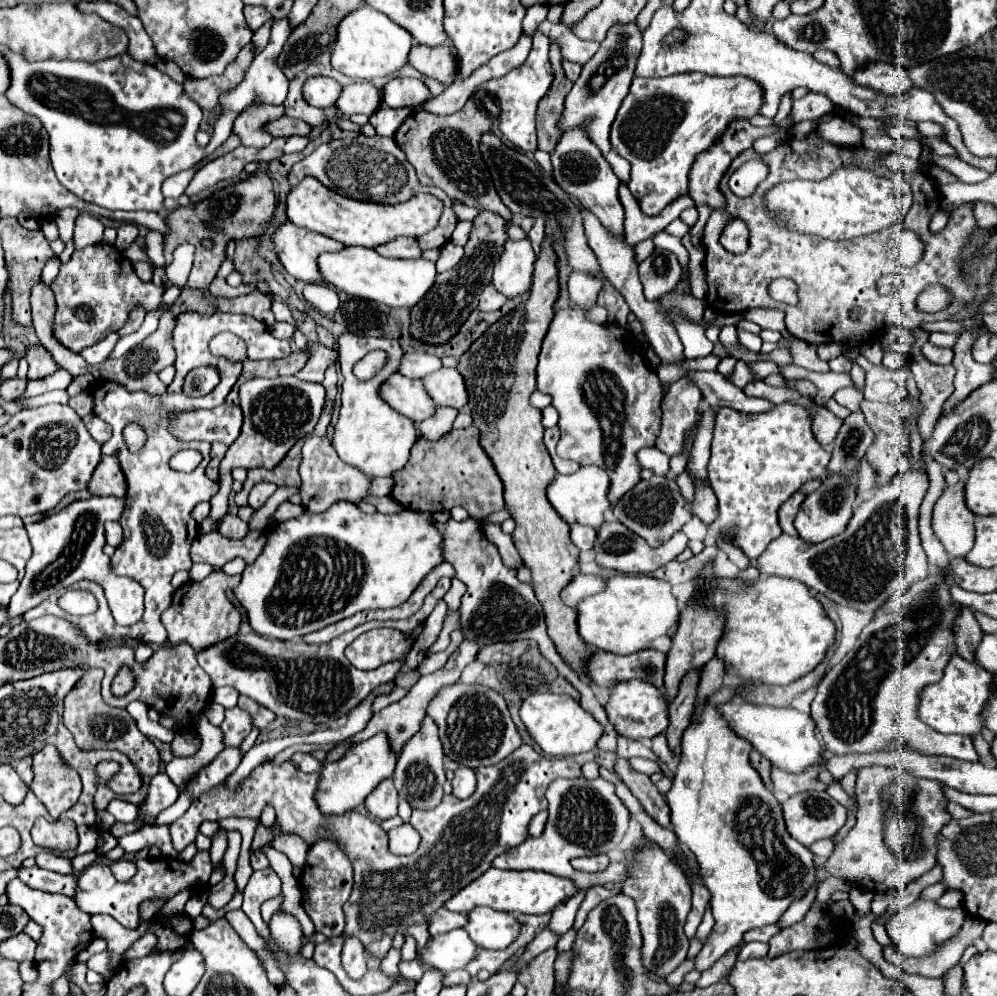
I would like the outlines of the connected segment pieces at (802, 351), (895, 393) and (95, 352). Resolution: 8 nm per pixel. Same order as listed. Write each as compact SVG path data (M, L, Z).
M783 332L783 338L789 344L793 342L793 350L789 350L789 354L793 356L795 366L801 366L801 368L807 368L807 370L813 370L813 372L829 372L827 362L823 362L817 356L817 346L815 344L805 344L805 342L801 342L799 338L793 338L787 332Z
M857 358L861 368L865 370L865 398L871 402L893 402L901 404L907 396L907 374L901 370L889 370L885 366L875 366L865 358Z
M111 332L105 340L101 340L99 344L93 344L93 346L89 346L89 348L85 348L83 352L81 352L81 356L93 366L93 364L99 364L99 362L105 362L109 356L111 356L111 352L113 352L113 348L115 348L115 342L119 340L119 334L117 332Z

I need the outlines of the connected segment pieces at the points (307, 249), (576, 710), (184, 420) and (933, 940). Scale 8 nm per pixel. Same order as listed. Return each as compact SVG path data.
M291 222L277 228L273 244L280 262L289 274L303 274L303 282L321 282L321 284L327 282L319 272L317 264L319 254L339 252L345 248L345 244L339 244L337 240L331 240L323 234L315 234L305 228L297 228Z
M531 694L523 700L519 714L529 734L549 756L575 756L581 752L589 752L597 746L597 740L603 734L603 726L589 712L585 712L577 700L565 694Z
M225 402L221 406L215 406L213 410L177 412L177 416L173 416L171 432L183 442L205 440L231 446L241 432L241 424L241 408Z
M915 900L913 904L901 908L899 912L893 912L889 922L887 922L887 934L891 938L891 942L905 954L905 956L925 956L925 954L931 954L937 944L949 940L951 936L957 934L957 930L961 928L965 920L965 912L961 908L955 908L955 910L947 910L947 908L941 908L937 902L933 900Z

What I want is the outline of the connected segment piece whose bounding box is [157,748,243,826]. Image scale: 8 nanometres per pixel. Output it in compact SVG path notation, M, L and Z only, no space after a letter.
M225 748L223 752L217 754L217 758L207 764L207 768L201 768L199 774L189 782L189 786L179 794L179 798L175 800L175 804L171 804L165 812L161 812L157 816L157 826L163 824L171 824L173 820L177 820L193 802L195 796L211 790L213 786L221 784L241 762L241 752L239 748Z

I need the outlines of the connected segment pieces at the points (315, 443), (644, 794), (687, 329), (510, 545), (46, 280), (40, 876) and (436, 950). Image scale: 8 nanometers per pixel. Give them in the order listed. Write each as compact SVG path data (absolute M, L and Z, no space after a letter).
M311 436L311 438L305 440L299 474L301 474L301 480L303 480L299 494L303 498L303 508L307 512L325 512L337 500L347 500L347 502L359 504L361 498L367 496L367 490L369 490L369 484L371 484L369 476L365 476L357 468L351 468L349 464L345 464L337 456L337 452L333 450L327 436L323 436L323 438Z
M619 758L615 764L615 772L629 786L633 796L641 802L643 810L663 828L671 826L671 810L665 796L657 790L657 786L649 780L649 776L635 772L625 758Z
M677 314L673 322L675 322L679 338L685 346L687 358L701 358L701 356L711 354L713 344L707 340L705 328L699 322L695 322L695 320L691 320L689 316L683 316L683 314Z
M493 522L485 524L485 526L483 526L483 532L485 532L485 536L499 548L499 552L501 552L501 556L503 556L503 560L505 560L507 566L519 568L519 566L522 565L522 560L514 545L511 534L506 534L499 526L495 526Z
M55 258L55 260L51 260L51 262L47 262L47 264L45 264L43 274L41 274L41 280L43 280L43 284L45 284L45 286L51 286L51 284L53 284L53 280L57 278L59 266L61 266L59 258Z
M19 868L19 878L35 888L35 890L43 890L43 892L49 892L49 894L63 894L63 896L71 896L75 898L75 892L77 892L77 874L73 876L63 876L63 874L55 874L55 872L49 872L49 870L43 870L43 868Z
M463 928L451 930L447 934L433 936L427 948L421 952L423 962L429 968L437 968L441 972L465 968L477 956L475 942L467 936Z

